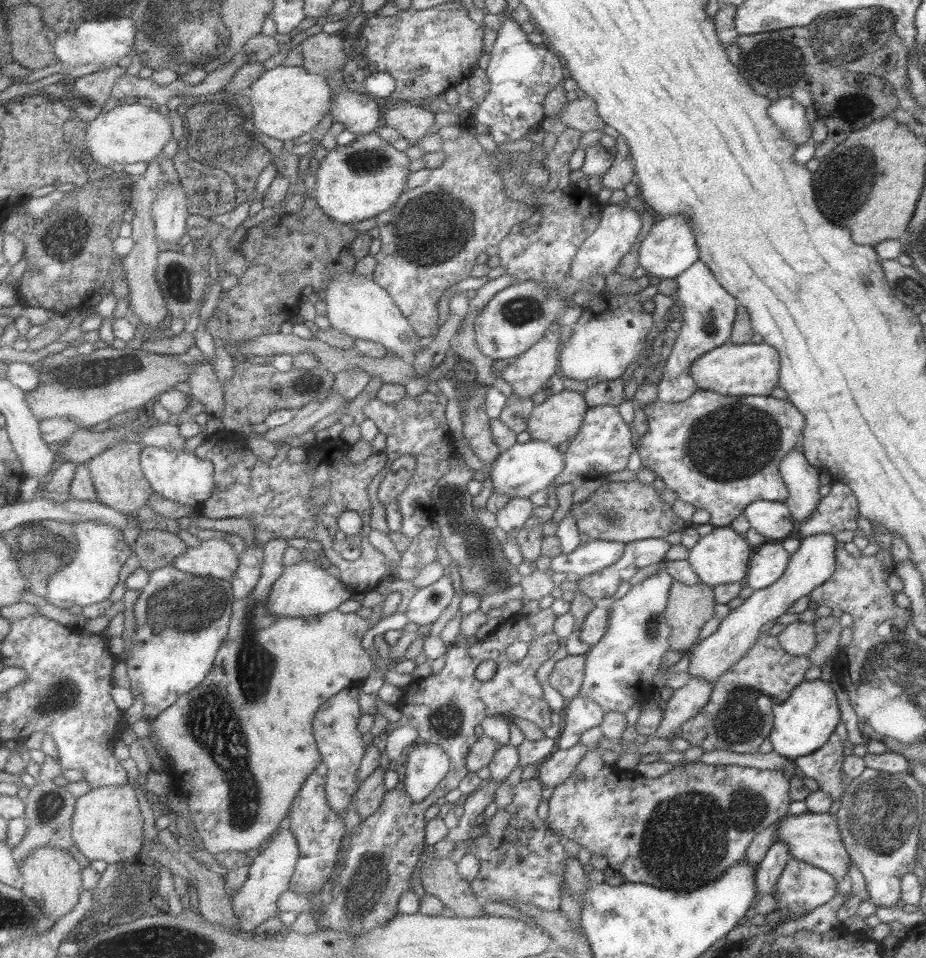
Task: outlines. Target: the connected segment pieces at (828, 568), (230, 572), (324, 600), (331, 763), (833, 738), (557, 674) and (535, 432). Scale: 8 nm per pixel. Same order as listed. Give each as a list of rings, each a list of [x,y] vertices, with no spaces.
[[[826,532],[801,538],[797,551],[790,554],[783,574],[773,584],[754,590],[750,596],[743,599],[741,605],[731,609],[729,614],[720,620],[717,630],[712,635],[691,646],[688,677],[703,679],[714,686],[717,679],[731,665],[737,663],[747,653],[747,649],[751,649],[759,628],[765,622],[785,614],[795,600],[807,596],[816,586],[823,584],[831,576],[835,566],[835,542],[833,534]]]
[[[208,539],[189,547],[173,565],[183,572],[232,582],[240,563],[240,554],[233,550],[230,542],[226,539]]]
[[[298,562],[295,566],[286,567],[284,573],[277,579],[271,591],[268,611],[274,616],[292,616],[293,618],[309,618],[337,610],[343,602],[351,598],[353,589],[341,579],[334,578],[323,569],[322,565]]]
[[[359,685],[339,692],[339,695],[335,695],[319,709],[313,723],[315,738],[327,766],[325,789],[329,805],[334,812],[339,814],[345,814],[350,808],[355,809],[354,798],[360,788],[359,771],[363,757],[366,755],[363,734],[359,730],[359,720],[363,716],[363,710],[359,704],[359,693]]]
[[[833,732],[821,748],[794,758],[794,765],[800,776],[815,780],[818,790],[827,793],[833,802],[837,802],[845,792],[841,771],[846,752],[845,742]]]
[[[567,655],[555,662],[554,669],[549,673],[548,684],[554,688],[561,697],[571,701],[578,696],[584,678],[585,656]]]
[[[563,389],[556,394],[547,394],[547,398],[539,405],[533,405],[525,431],[530,434],[531,439],[550,442],[553,445],[561,444],[561,442],[570,442],[577,434],[582,425],[585,411],[588,404],[584,396],[579,391],[571,391]]]

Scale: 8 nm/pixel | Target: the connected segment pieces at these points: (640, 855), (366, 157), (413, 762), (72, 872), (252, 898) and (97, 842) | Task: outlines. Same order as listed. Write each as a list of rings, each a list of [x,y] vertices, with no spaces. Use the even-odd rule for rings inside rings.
[[[589,749],[582,760],[575,766],[574,773],[564,780],[563,783],[553,787],[551,797],[547,802],[549,807],[548,814],[544,818],[545,825],[558,838],[562,834],[563,838],[578,842],[589,854],[603,856],[607,864],[616,870],[622,880],[632,883],[643,883],[655,888],[665,888],[665,890],[695,890],[707,882],[719,878],[732,864],[744,860],[746,848],[752,841],[752,838],[761,832],[764,828],[776,824],[778,820],[785,816],[789,804],[792,802],[789,798],[789,777],[779,771],[759,770],[758,768],[743,767],[735,764],[729,766],[713,766],[712,764],[703,764],[702,762],[683,762],[681,767],[674,767],[656,778],[647,778],[639,774],[637,770],[618,769],[616,766],[610,766],[603,762],[601,751],[598,749]]]
[[[378,131],[358,136],[349,146],[328,151],[319,164],[315,198],[320,208],[339,223],[367,221],[391,211],[408,190],[407,182],[412,173],[411,158],[387,142]]]
[[[435,743],[418,745],[406,762],[406,790],[415,802],[427,800],[450,771],[450,756]]]
[[[40,846],[21,866],[22,883],[20,887],[27,896],[37,901],[48,916],[58,921],[66,914],[73,912],[82,899],[82,894],[86,890],[83,869],[69,850]]]
[[[290,827],[280,828],[274,837],[271,843],[252,861],[248,881],[232,897],[233,910],[240,918],[239,930],[246,933],[259,928],[272,916],[277,916],[280,911],[279,899],[286,890],[290,890],[296,871],[300,846]]]
[[[107,786],[93,789],[80,795],[73,819],[72,835],[75,845],[89,861],[103,860],[107,864],[135,862],[135,854],[144,848],[143,826],[145,818],[139,808],[135,788],[127,786]]]

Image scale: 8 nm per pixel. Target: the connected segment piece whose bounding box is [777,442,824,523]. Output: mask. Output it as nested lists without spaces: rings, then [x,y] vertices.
[[[800,442],[779,461],[777,469],[788,490],[788,498],[784,503],[792,514],[792,519],[800,523],[807,520],[819,502],[817,488],[824,479],[803,457]]]

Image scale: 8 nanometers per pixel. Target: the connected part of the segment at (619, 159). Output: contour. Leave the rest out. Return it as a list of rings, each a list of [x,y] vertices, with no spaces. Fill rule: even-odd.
[[[622,136],[616,138],[616,154],[611,167],[601,177],[600,185],[607,189],[623,189],[627,183],[634,182],[635,172],[628,146]]]

